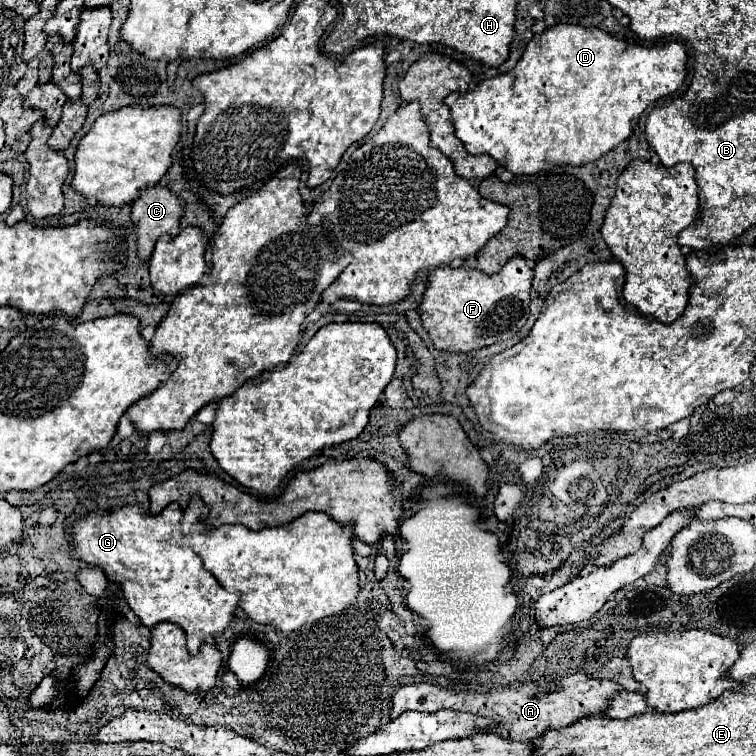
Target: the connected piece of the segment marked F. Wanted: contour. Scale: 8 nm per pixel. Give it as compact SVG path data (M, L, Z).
M523 256L511 258L497 274L483 274L473 268L435 268L429 274L429 286L423 294L423 304L419 308L421 322L429 332L437 350L447 352L473 352L495 342L513 338L529 318L529 302L531 302L531 282L533 282L533 268L527 264Z

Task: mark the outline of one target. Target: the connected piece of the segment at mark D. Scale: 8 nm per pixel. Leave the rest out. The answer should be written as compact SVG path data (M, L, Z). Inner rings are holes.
M559 24L533 38L511 72L485 80L471 92L449 94L445 104L451 110L457 138L469 154L489 154L515 176L533 176L553 166L583 166L595 162L619 146L631 136L649 106L655 106L657 100L681 88L685 64L685 46L679 42L665 46L629 46L599 28L587 30L575 24Z

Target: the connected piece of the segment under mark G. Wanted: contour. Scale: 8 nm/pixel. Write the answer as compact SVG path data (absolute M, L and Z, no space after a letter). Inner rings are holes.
M171 502L157 516L145 514L139 506L125 506L113 514L95 512L75 522L71 550L79 560L101 566L105 576L121 586L129 608L139 616L143 626L153 628L159 622L173 622L181 626L187 634L187 648L191 654L195 654L207 642L209 636L221 634L229 626L229 622L235 618L241 592L227 592L223 586L217 584L211 572L203 568L201 558L193 552L187 536L181 532L181 524L179 524L181 518L183 518L183 510L177 502Z

